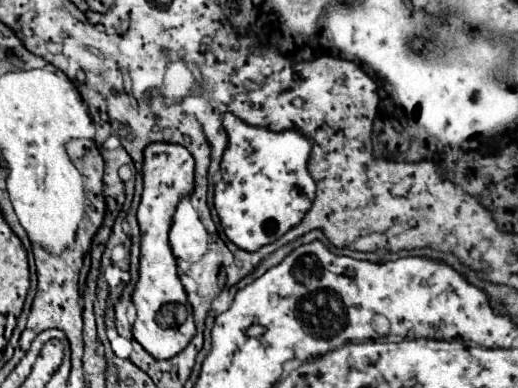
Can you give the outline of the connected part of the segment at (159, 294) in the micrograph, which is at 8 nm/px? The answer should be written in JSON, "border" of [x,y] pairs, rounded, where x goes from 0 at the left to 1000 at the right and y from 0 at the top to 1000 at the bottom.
{"border":[[[299,366],[280,381],[276,500],[264,536],[264,567],[272,588],[272,670],[268,722],[253,758],[253,773],[264,794],[257,866],[303,928],[334,923],[357,902],[376,866],[373,809],[361,804],[361,758],[342,706],[342,670],[322,624],[334,546],[346,515],[373,495],[373,479],[373,402],[361,392],[361,381],[322,366]]]}

